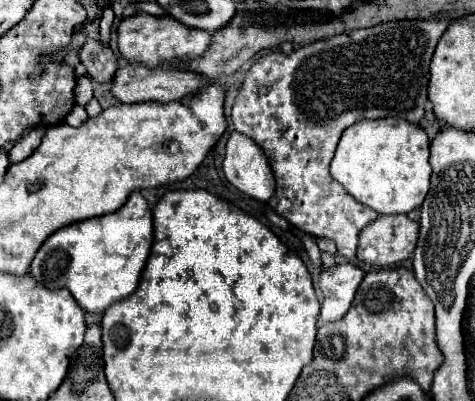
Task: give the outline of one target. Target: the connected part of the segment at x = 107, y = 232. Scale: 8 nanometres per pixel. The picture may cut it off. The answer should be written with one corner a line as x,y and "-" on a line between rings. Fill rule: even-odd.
132,192
120,210
56,230
34,256
30,274
50,290
68,288
82,310
104,312
112,302
136,290
152,240
152,210
140,192

